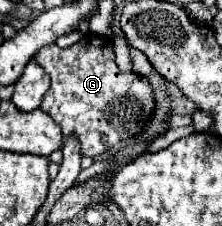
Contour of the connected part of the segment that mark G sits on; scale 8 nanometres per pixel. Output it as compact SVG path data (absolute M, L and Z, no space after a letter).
M89 32L69 48L59 48L57 44L43 46L43 50L37 52L35 62L51 76L51 88L41 102L41 110L45 110L61 126L63 140L67 140L69 134L75 134L79 138L83 156L97 158L117 142L139 136L155 112L155 96L151 84L147 82L147 78L135 72L121 72L117 68L115 52L109 38L101 38Z

